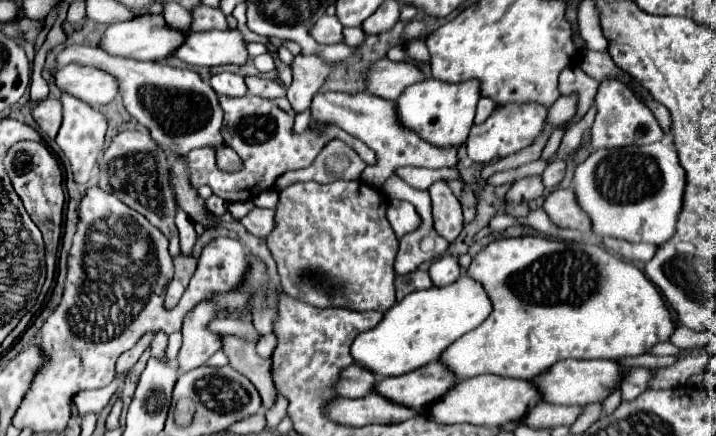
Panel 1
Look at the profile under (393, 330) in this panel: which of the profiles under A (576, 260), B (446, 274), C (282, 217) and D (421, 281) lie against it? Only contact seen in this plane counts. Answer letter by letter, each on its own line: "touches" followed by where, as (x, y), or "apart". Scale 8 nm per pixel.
A: touches (481, 322)
B: touches (450, 283)
C: touches (389, 307)
D: touches (414, 291)

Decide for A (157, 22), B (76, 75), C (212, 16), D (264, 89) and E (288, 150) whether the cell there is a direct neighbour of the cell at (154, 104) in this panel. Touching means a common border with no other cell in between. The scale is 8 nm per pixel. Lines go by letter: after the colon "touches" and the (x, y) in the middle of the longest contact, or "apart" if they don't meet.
A: touches (128, 57)
B: touches (98, 68)
C: apart
D: apart
E: touches (224, 142)

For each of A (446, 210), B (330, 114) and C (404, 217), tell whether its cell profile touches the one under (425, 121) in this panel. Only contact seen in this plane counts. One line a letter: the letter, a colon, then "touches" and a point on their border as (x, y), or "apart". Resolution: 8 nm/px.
A: apart
B: touches (417, 132)
C: apart

